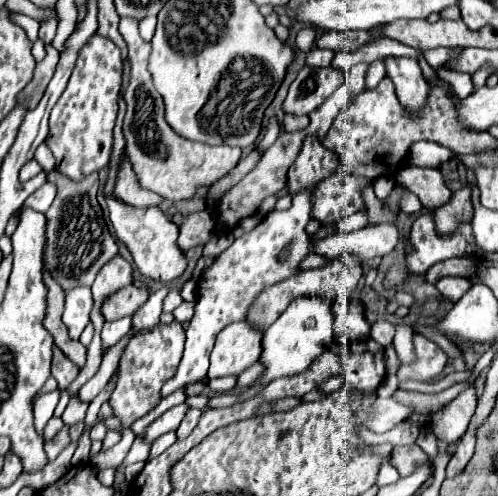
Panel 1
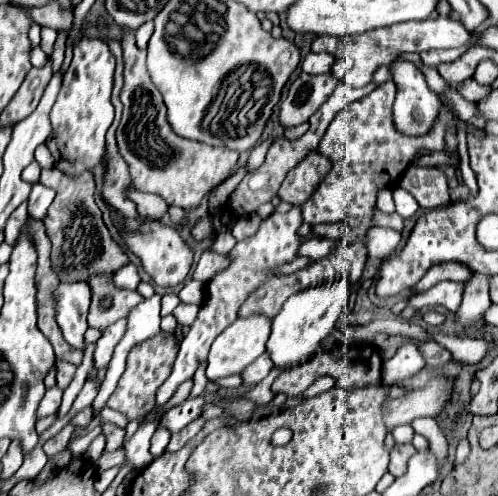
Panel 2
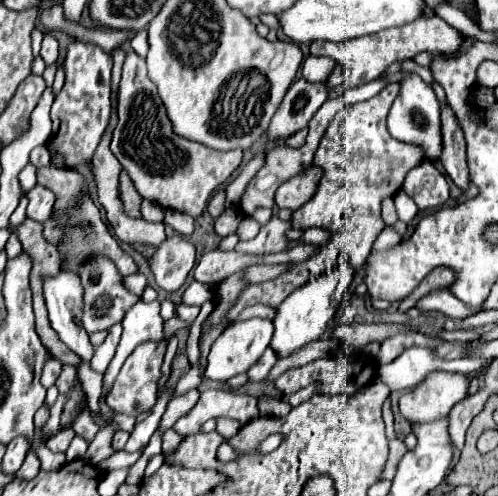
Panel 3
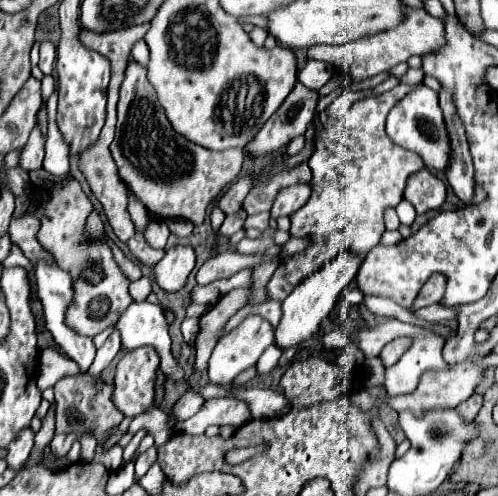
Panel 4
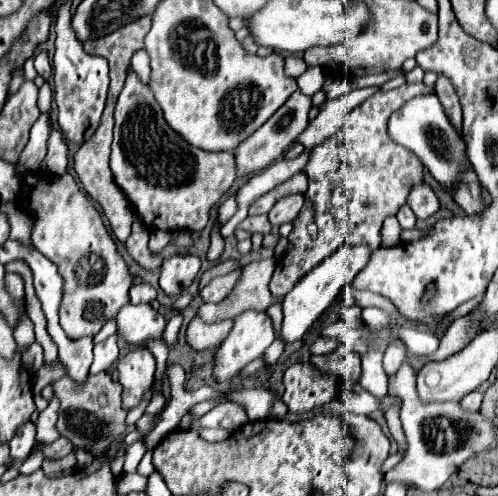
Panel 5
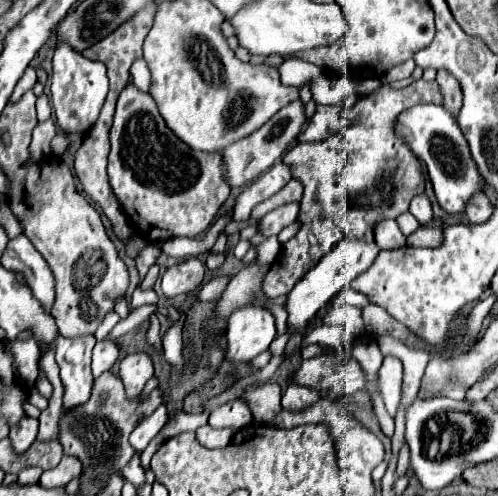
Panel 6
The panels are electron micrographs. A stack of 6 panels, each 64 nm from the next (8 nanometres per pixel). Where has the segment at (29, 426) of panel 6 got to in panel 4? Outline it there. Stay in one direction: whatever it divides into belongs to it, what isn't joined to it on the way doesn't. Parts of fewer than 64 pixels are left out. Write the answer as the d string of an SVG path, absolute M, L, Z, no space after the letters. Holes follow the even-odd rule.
M24 428L16 436L16 440L12 440L12 444L8 446L8 456L6 456L8 466L14 470L22 470L24 462L30 456L32 446L34 446L34 432L32 432L32 428Z

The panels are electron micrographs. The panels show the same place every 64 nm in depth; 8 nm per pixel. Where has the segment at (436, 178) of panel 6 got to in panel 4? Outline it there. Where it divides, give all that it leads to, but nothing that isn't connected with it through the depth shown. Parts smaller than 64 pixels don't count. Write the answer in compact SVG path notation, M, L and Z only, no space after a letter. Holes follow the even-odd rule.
M416 84L416 88L404 96L404 100L400 100L400 104L396 104L396 108L392 108L392 112L388 114L386 120L386 132L388 136L402 148L408 148L416 154L420 154L420 158L424 160L426 168L434 168L440 172L448 170L450 164L450 136L444 124L444 116L442 110L438 106L438 94L434 90L430 90L424 84Z

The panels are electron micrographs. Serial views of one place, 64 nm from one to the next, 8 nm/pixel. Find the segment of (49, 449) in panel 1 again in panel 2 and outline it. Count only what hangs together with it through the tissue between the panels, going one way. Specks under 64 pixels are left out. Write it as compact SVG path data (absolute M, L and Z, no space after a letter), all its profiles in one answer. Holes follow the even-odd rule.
M68 424L60 434L56 434L54 438L50 438L50 440L44 444L44 452L46 452L48 456L52 456L52 454L58 454L58 452L66 450L66 446L68 446L68 442L70 442L70 438L72 438L72 432L74 432L74 428L72 428L72 424Z

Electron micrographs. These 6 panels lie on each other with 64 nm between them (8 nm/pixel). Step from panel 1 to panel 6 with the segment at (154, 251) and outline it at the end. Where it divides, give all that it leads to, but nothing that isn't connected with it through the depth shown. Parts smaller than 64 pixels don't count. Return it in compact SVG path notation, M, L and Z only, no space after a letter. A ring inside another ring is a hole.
M190 258L176 266L170 266L162 278L162 292L168 298L180 294L192 294L202 286L204 280L204 264L198 258Z

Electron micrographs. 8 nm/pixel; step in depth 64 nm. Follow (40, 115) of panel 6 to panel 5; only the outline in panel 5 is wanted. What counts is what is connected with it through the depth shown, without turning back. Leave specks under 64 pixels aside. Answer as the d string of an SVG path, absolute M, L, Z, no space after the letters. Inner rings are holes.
M44 82L44 86L40 88L37 104L42 114L48 114L50 112L50 106L52 106L52 90L50 90L50 84L48 82Z

